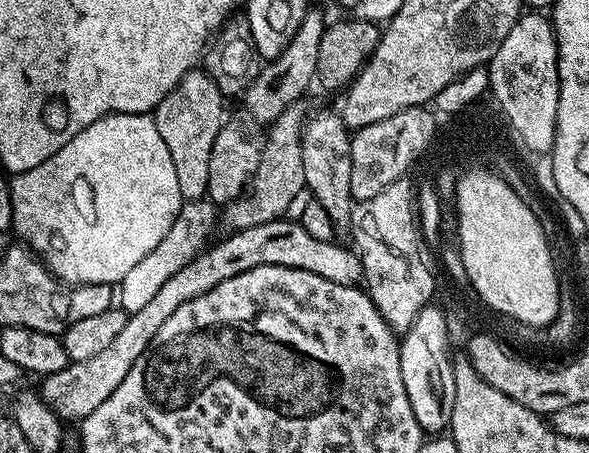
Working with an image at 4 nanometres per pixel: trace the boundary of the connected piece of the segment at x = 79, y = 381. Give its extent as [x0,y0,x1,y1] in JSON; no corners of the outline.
[40,219,363,423]

